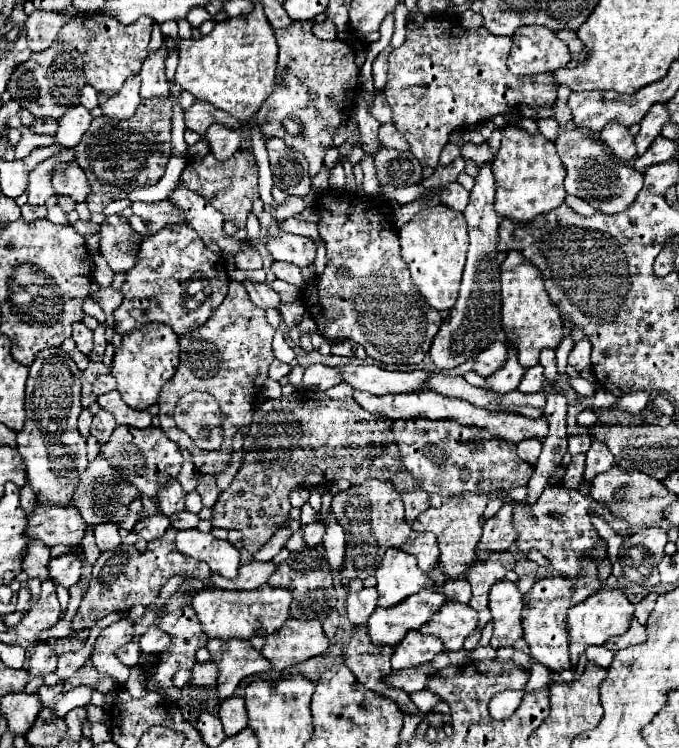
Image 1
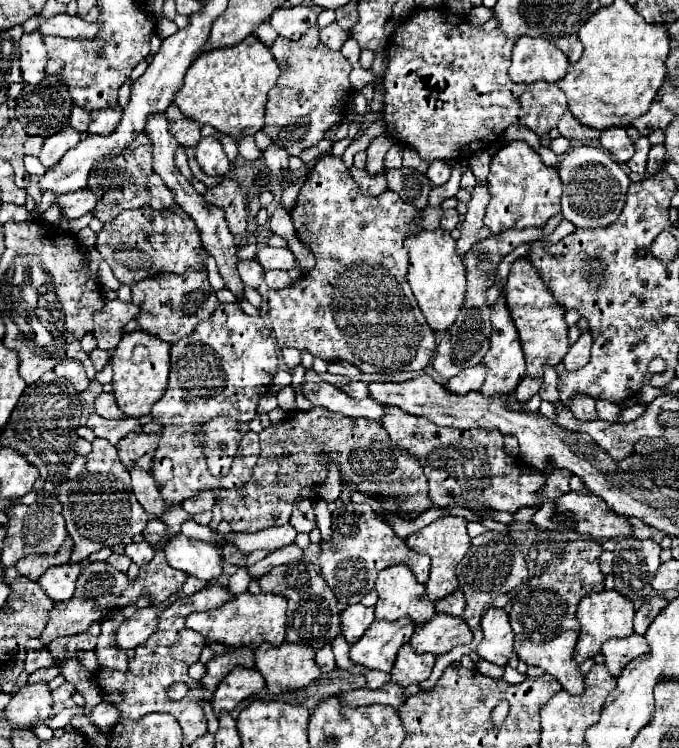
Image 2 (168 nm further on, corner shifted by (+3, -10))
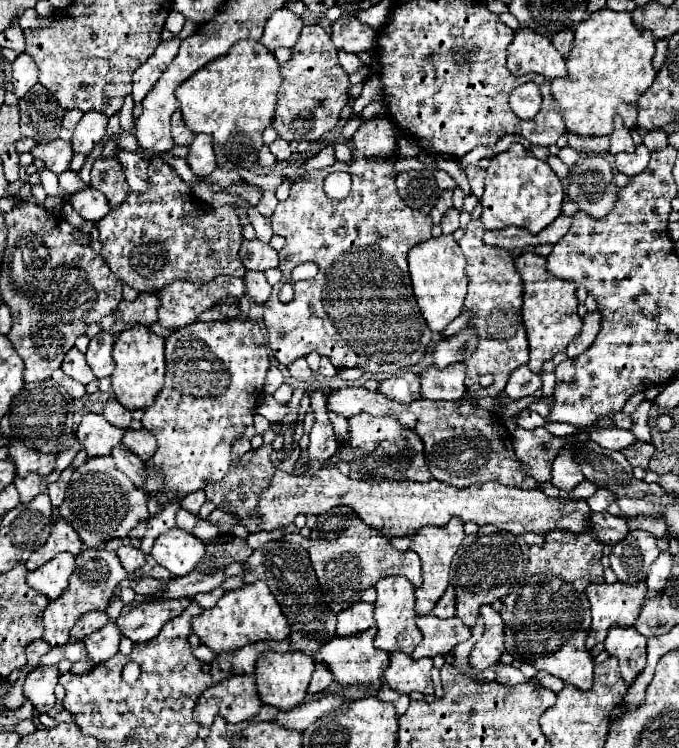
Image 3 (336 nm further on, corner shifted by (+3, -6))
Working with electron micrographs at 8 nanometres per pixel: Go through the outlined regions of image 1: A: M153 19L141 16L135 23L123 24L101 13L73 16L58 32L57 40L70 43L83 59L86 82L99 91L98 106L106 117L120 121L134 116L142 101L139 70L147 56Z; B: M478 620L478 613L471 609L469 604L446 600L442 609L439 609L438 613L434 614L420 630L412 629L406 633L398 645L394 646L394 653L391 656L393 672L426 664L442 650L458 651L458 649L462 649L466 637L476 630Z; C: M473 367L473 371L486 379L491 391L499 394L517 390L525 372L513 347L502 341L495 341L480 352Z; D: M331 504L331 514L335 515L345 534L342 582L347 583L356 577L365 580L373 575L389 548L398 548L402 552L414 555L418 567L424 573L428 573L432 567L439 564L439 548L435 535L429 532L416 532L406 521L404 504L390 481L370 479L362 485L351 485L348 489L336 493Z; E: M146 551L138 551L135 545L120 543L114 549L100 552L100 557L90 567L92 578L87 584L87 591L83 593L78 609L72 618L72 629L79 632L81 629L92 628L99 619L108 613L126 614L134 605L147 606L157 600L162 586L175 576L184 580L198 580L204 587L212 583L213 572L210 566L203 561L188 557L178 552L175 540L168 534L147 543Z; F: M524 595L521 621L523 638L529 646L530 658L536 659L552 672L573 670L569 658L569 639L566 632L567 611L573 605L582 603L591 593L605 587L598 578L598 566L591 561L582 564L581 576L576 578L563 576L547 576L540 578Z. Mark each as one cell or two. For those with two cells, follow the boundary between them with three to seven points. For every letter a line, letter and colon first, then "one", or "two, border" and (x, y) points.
A: two, border (138, 76), (130, 76), (117, 91), (112, 93), (103, 91), (99, 93)
B: two, border (419, 630), (424, 634), (436, 636), (443, 644), (444, 649)
C: two, border (507, 344), (508, 353), (503, 365), (485, 378)
D: one
E: one
F: one

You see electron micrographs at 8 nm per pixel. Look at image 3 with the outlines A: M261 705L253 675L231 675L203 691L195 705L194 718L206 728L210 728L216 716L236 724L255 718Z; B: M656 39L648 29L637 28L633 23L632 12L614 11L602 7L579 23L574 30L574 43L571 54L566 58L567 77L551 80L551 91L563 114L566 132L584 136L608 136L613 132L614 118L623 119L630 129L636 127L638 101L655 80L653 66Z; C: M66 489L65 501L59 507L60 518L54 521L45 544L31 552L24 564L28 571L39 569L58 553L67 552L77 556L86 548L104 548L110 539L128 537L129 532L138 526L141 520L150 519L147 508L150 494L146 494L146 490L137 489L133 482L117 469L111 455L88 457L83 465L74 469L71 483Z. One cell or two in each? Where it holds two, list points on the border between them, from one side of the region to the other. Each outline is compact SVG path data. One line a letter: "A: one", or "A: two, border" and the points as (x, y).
A: one
B: one
C: two, border (60, 518), (62, 517), (75, 531), (83, 548)

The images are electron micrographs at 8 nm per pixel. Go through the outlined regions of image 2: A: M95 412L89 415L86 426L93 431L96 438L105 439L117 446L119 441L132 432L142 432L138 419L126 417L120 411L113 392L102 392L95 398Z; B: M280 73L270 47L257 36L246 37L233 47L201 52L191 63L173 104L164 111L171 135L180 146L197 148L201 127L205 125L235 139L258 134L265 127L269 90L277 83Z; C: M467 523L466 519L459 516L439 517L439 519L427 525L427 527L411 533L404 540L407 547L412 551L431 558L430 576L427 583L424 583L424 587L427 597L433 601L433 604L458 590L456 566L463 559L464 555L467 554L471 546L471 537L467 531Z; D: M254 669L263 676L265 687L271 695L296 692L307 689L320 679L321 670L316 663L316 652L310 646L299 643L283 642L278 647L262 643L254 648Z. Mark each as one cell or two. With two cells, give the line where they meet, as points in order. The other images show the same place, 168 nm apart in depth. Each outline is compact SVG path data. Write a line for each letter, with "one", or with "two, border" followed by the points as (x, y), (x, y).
A: two, border (95, 412), (105, 418), (125, 417)
B: two, border (173, 104), (187, 117), (200, 127)
C: one
D: one

